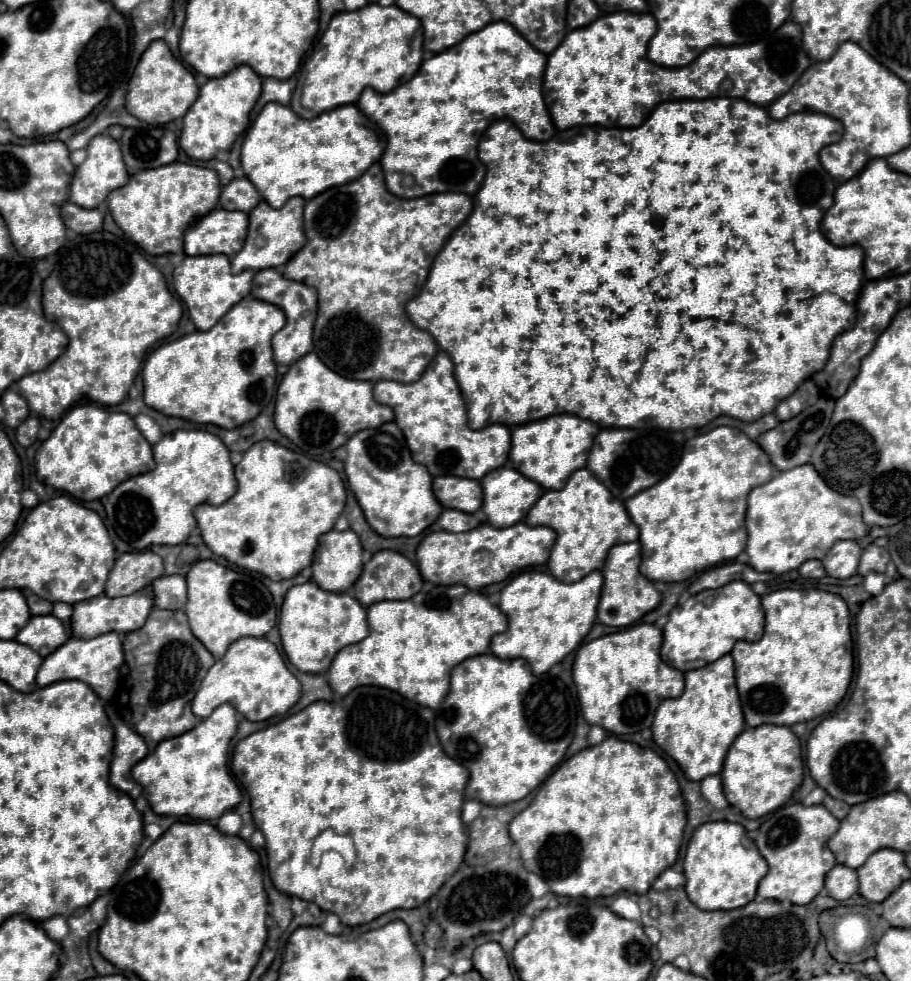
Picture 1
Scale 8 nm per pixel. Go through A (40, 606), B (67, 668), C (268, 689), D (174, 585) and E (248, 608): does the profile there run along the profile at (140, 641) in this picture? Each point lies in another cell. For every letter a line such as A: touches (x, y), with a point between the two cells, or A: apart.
A: apart
B: touches (122, 648)
C: touches (197, 691)
D: touches (168, 609)
E: touches (196, 636)

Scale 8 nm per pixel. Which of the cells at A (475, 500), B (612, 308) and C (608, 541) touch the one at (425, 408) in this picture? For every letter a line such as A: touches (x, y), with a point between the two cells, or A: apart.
A: touches (457, 476)
B: touches (463, 397)
C: apart

